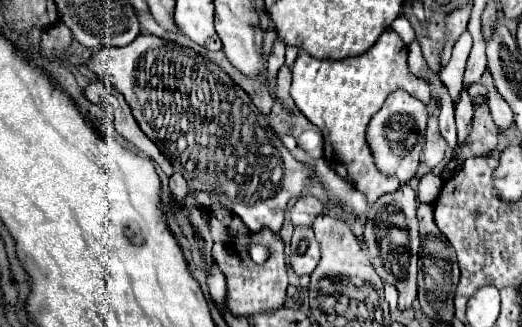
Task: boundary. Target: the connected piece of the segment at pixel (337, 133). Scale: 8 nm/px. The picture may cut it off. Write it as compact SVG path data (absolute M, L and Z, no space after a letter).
M387 28L377 44L365 54L343 60L319 60L305 50L299 50L299 56L293 64L293 84L291 98L299 112L315 124L325 138L325 160L327 164L345 178L353 188L363 192L369 204L387 192L395 192L399 182L381 174L375 166L371 148L365 140L365 130L371 116L383 106L385 98L395 88L405 88L423 104L429 104L431 90L429 84L417 78L407 66L407 44L397 36L393 28Z

